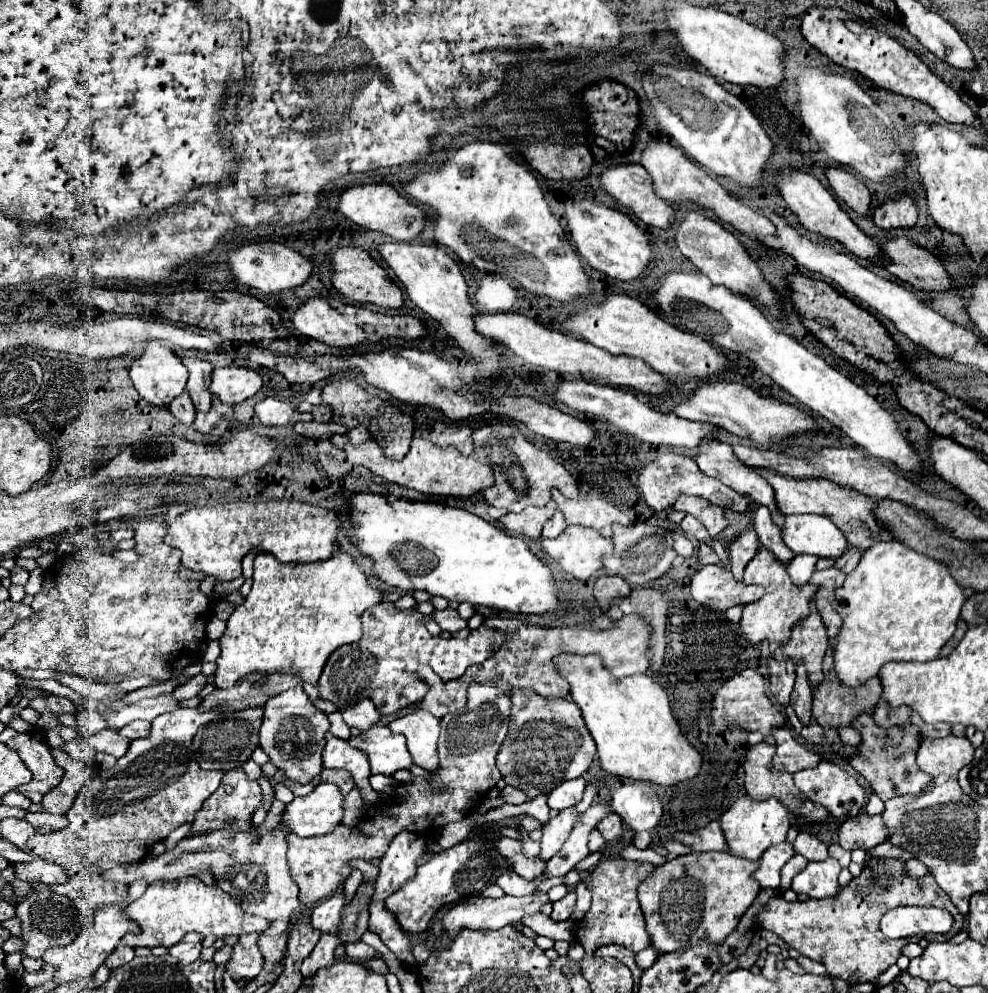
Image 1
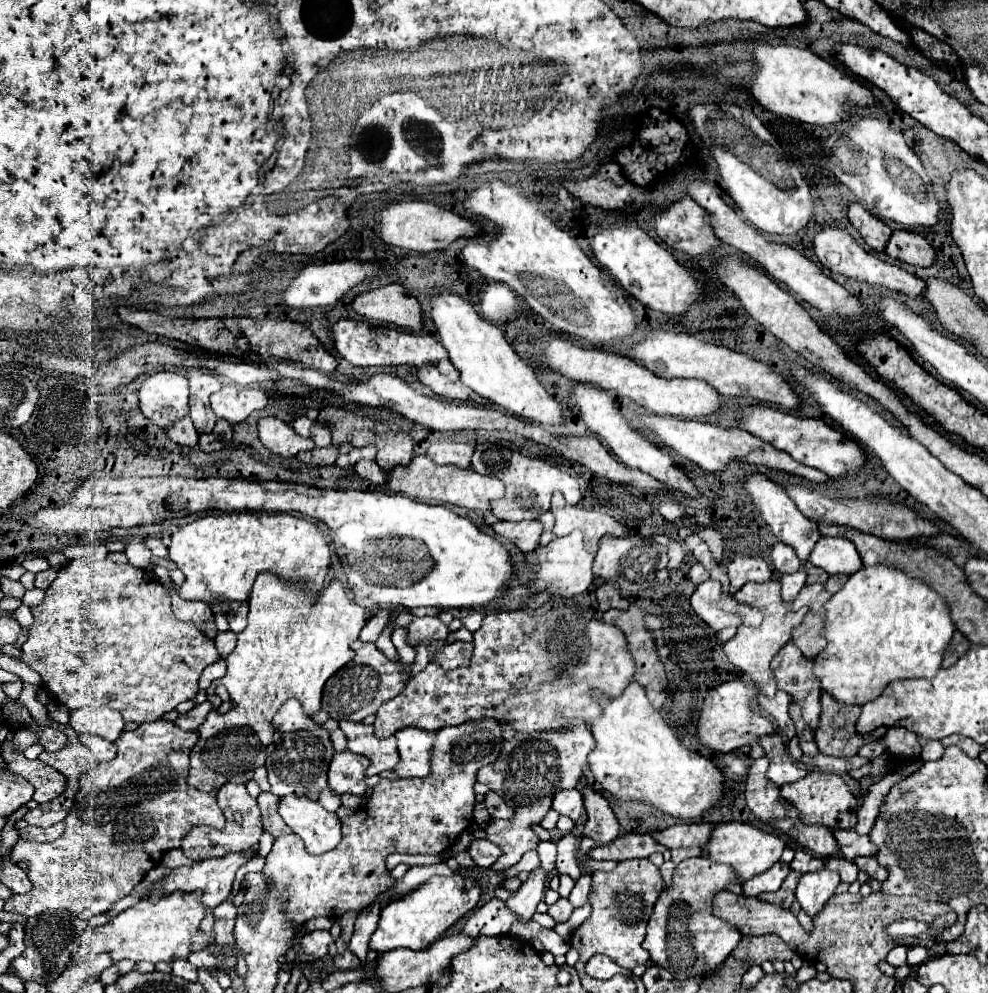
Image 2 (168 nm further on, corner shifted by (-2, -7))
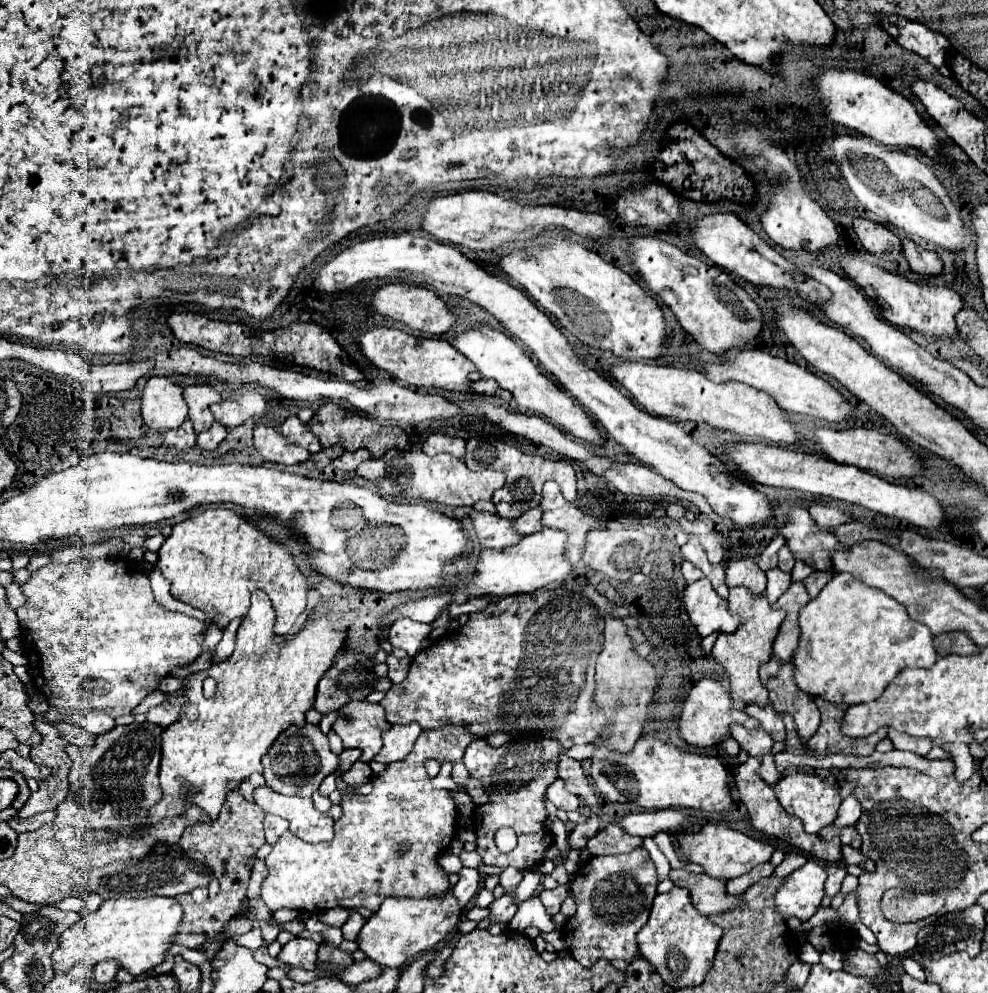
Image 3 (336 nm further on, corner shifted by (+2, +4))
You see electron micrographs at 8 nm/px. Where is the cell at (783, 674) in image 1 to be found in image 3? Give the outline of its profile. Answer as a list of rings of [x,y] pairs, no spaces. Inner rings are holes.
[[[749,705],[745,709],[747,715],[755,717],[757,721],[761,721],[761,729],[765,729],[773,741],[783,741],[785,739],[785,725],[781,715],[771,707],[771,705]]]

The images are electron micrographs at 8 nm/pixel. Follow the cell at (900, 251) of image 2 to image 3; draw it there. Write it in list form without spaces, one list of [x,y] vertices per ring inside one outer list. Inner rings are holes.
[[[901,239],[901,243],[903,243],[903,255],[905,255],[911,271],[921,273],[921,275],[939,275],[941,273],[943,263],[935,251],[927,251],[911,239]]]

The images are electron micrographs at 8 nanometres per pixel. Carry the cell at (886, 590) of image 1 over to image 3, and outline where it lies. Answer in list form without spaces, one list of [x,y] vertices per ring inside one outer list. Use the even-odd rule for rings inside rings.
[[[851,573],[833,575],[833,579],[821,589],[819,597],[811,599],[799,611],[799,627],[801,641],[793,657],[797,687],[809,695],[819,695],[831,703],[857,705],[873,701],[881,695],[881,691],[889,685],[889,681],[893,681],[893,677],[901,669],[927,669],[937,661],[933,633],[923,623],[913,619],[907,613],[905,605],[897,603],[889,595],[883,595],[881,589],[867,587],[863,581],[857,581],[857,577],[853,577]]]

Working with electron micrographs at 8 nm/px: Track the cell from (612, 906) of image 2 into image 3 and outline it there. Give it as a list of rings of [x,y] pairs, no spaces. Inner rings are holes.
[[[637,847],[631,853],[591,857],[573,875],[569,885],[577,911],[561,929],[569,953],[585,969],[591,969],[597,957],[633,961],[637,957],[637,931],[647,923],[653,899],[657,895],[657,871],[645,847]]]

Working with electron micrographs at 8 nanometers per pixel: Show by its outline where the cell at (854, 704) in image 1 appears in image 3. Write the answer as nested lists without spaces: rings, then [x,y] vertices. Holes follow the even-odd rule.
[[[815,697],[815,703],[821,711],[821,725],[817,733],[807,741],[807,747],[813,753],[851,753],[851,755],[871,755],[875,743],[887,737],[887,729],[879,729],[873,737],[845,737],[841,733],[841,717],[847,711],[847,705],[833,705]]]

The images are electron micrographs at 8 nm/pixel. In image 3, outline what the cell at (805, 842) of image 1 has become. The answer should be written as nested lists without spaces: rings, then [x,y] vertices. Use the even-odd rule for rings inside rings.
[[[791,851],[791,853],[787,853],[785,855],[785,859],[783,859],[783,863],[775,869],[775,873],[773,875],[777,875],[777,877],[787,877],[789,873],[793,873],[793,871],[797,871],[799,867],[803,867],[805,863],[807,863],[807,855],[803,855],[803,853],[799,853],[799,851]]]

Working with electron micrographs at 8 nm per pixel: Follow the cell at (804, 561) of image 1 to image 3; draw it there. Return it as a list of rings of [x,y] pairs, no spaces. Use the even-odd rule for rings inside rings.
[[[779,567],[767,571],[767,589],[765,589],[765,595],[767,595],[767,599],[771,603],[775,603],[785,593],[785,589],[789,585],[791,585],[791,573],[781,571]]]

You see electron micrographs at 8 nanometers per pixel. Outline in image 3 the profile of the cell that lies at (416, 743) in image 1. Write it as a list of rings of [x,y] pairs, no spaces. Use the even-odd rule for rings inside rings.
[[[417,723],[393,725],[387,733],[383,733],[383,749],[375,755],[375,761],[393,763],[393,761],[405,759],[411,753],[419,733],[421,733],[421,727]]]

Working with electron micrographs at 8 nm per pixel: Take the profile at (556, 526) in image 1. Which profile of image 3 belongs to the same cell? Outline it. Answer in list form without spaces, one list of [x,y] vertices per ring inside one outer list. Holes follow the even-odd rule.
[[[533,507],[529,511],[525,511],[519,519],[513,521],[513,527],[523,533],[523,535],[529,535],[529,533],[537,533],[543,529],[541,525],[541,507]]]

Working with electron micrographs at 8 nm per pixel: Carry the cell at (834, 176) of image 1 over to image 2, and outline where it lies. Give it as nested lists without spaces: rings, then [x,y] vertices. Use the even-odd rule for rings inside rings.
[[[855,202],[849,204],[849,222],[875,252],[885,250],[885,246],[891,238],[891,228],[885,226],[873,214],[869,214],[861,204],[855,204]]]

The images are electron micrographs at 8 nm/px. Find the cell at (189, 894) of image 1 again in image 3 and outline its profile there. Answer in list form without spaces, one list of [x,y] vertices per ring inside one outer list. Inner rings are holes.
[[[175,897],[107,899],[95,913],[83,911],[81,919],[61,935],[59,949],[53,953],[53,969],[67,971],[77,961],[95,965],[105,959],[117,959],[131,975],[141,975],[165,961],[181,919],[183,909]]]

